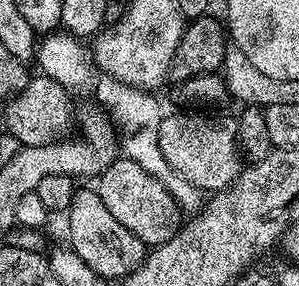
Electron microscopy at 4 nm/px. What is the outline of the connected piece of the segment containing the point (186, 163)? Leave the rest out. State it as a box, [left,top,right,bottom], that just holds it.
[160,113,244,191]

